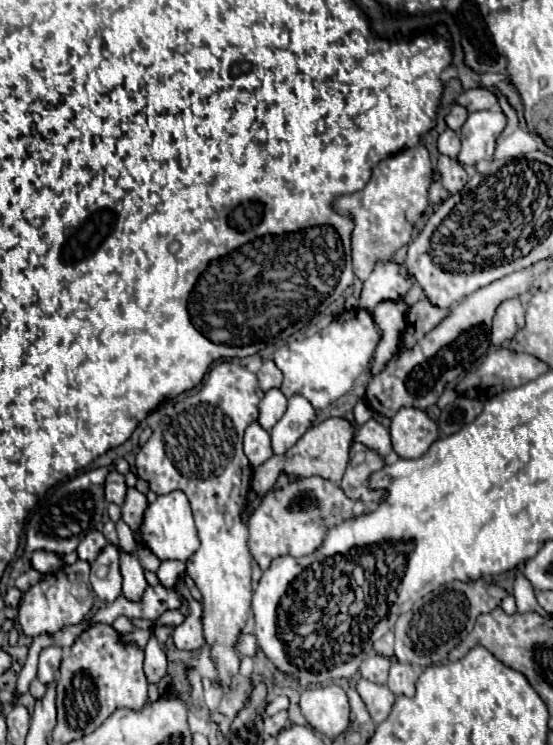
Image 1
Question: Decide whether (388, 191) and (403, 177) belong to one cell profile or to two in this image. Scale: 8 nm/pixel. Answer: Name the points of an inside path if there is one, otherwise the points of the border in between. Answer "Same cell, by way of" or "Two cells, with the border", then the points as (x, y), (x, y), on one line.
Same cell, by way of (394, 182)

